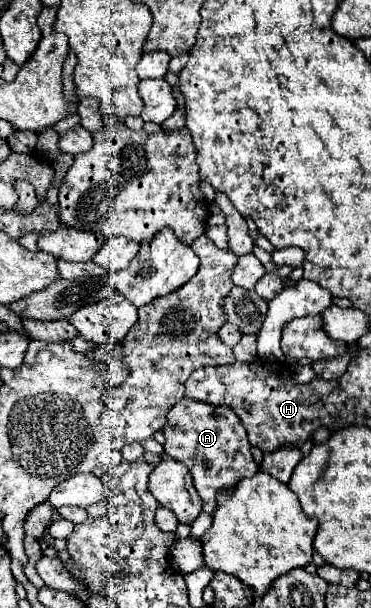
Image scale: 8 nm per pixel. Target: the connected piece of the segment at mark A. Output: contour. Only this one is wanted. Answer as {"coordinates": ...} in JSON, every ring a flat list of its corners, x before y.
{"coordinates":[[182,398,168,412,168,422,162,432,166,436,164,452,188,466,206,514,214,514,214,510,218,508,218,492,232,490,238,480,254,476,260,470,252,458,248,434,244,432,244,426,240,424,236,412,228,406,212,406,206,402]]}

